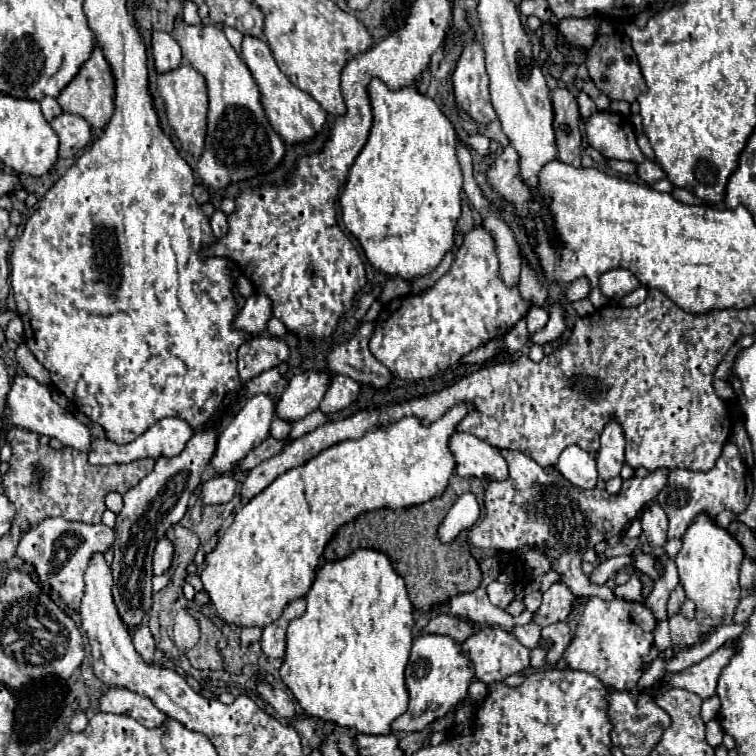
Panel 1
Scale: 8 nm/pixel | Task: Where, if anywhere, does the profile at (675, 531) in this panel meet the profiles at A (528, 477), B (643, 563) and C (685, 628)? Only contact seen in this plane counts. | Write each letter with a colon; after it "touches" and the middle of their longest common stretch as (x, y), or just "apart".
A: touches (663, 486)
B: apart
C: touches (695, 517)

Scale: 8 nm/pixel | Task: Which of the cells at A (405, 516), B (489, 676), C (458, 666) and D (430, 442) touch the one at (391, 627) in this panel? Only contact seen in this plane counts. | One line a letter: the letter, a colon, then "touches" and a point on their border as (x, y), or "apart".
A: touches (391, 561)
B: apart
C: touches (405, 687)
D: touches (313, 578)

